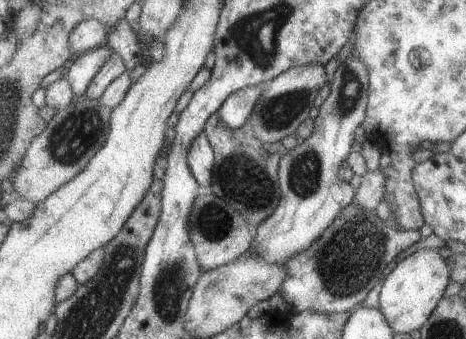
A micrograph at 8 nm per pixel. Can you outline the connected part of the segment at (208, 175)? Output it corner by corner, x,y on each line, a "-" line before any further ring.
203,131
188,151
188,166
199,184
208,187
213,181
214,149

